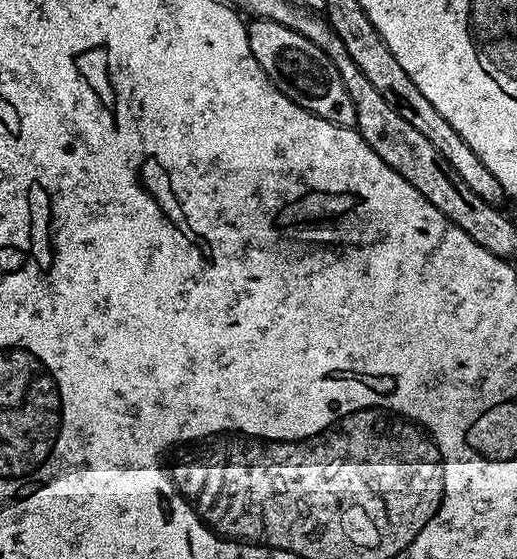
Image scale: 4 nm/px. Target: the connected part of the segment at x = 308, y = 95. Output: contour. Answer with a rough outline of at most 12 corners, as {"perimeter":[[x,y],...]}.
{"perimeter":[[250,20],[251,55],[291,103],[356,126],[335,63],[274,21]]}

